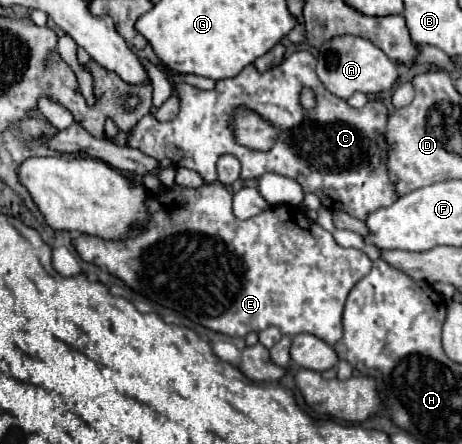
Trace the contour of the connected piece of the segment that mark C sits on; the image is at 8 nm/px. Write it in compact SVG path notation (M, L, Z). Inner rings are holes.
M298 50L286 56L280 66L266 72L258 72L250 64L238 76L218 80L214 90L198 90L186 82L176 82L174 92L180 100L178 116L172 122L158 122L152 114L144 116L134 136L130 136L130 146L156 160L168 158L174 166L196 170L204 182L216 182L218 156L232 154L242 164L244 180L256 180L266 172L274 172L296 180L304 192L316 194L328 210L344 210L354 218L366 220L366 212L374 212L374 208L384 208L398 200L386 172L388 142L384 130L388 110L378 100L370 100L362 108L352 108L346 100L326 92L314 72L314 60L308 50ZM302 88L316 92L316 108L306 110L300 106L298 96ZM244 104L274 122L280 130L280 138L272 150L256 152L234 140L230 132L230 112L234 106Z

